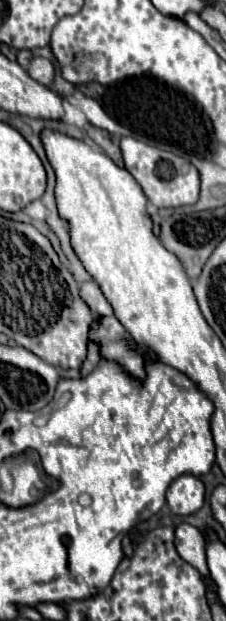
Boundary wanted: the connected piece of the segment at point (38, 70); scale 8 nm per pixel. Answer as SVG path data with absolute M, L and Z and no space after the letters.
M33 58L31 66L29 66L29 74L33 80L37 80L45 86L51 86L55 80L55 66L47 58Z

